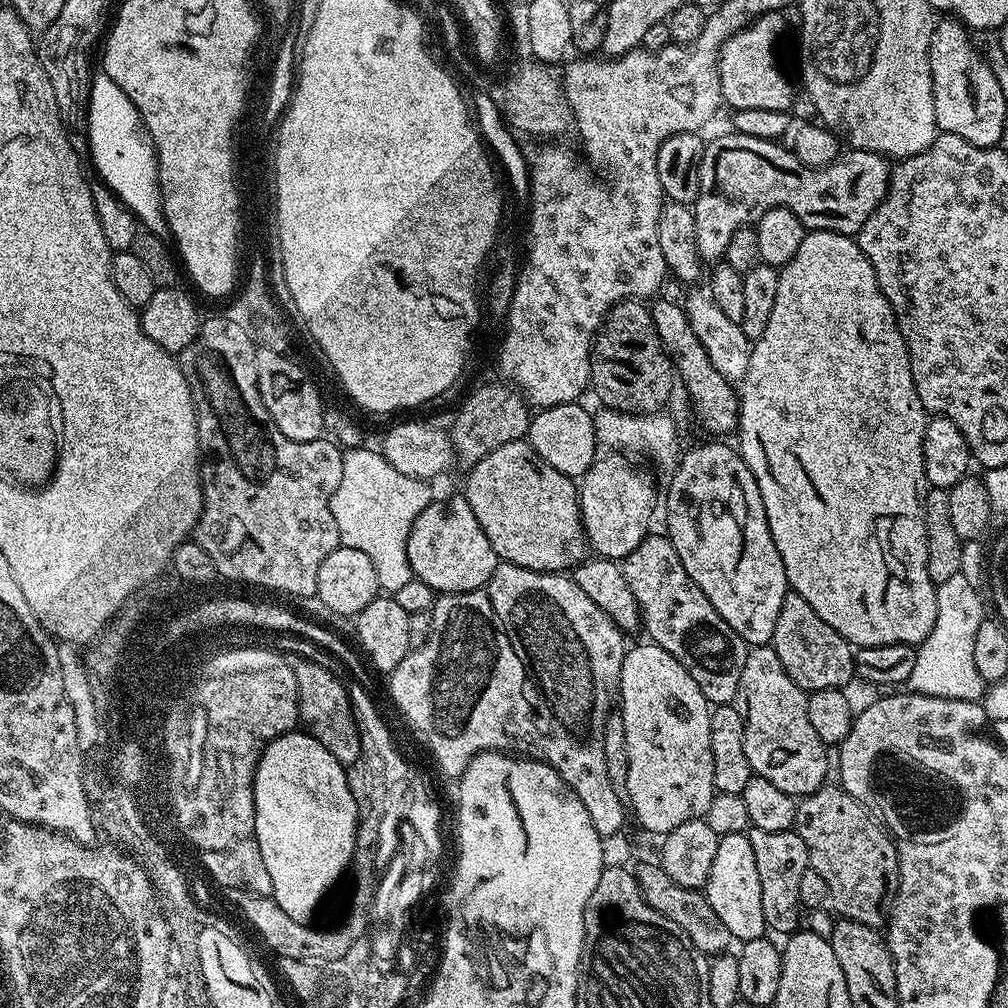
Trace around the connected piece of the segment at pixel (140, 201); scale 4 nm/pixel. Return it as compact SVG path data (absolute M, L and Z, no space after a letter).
M103 70L97 71L89 83L88 141L99 179L136 215L141 227L165 240L171 237L161 202L159 168L149 132L130 98Z

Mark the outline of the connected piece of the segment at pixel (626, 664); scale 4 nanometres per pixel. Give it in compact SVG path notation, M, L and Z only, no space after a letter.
M651 642L636 644L627 649L620 671L618 711L626 730L626 782L630 808L636 811L640 824L648 832L667 834L678 830L682 822L699 820L705 815L716 795L714 786L714 754L710 750L710 718L712 708L698 690L698 682L690 678L686 666L678 662L662 646Z

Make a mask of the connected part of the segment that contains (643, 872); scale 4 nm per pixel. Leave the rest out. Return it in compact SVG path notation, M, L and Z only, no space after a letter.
M656 862L644 864L640 869L635 869L634 875L644 901L654 910L658 910L658 914L670 918L670 922L678 925L686 934L686 938L690 938L690 942L697 952L711 958L727 953L731 949L728 947L733 947L734 941L730 930L726 930L726 926L722 926L718 914L714 914L703 891L678 886L678 882L674 882L674 878L670 878L670 874L666 874L666 870Z

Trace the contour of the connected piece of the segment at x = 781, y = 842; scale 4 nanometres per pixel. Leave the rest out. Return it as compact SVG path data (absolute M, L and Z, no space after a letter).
M747 829L750 847L754 850L754 863L758 865L758 882L762 882L762 914L769 929L783 934L791 934L801 927L802 905L798 898L798 886L802 874L810 871L806 842L793 831L775 832L774 830Z

